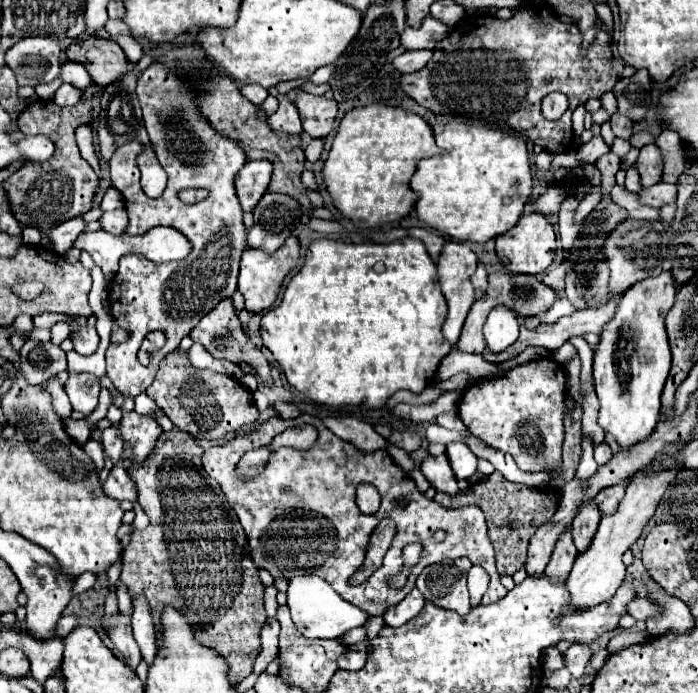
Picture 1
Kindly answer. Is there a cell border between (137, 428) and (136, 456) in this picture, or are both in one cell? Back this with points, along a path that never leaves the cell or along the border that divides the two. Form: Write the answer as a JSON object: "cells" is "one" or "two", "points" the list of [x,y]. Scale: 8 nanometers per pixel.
{"cells":"one","points":[[146,441]]}

